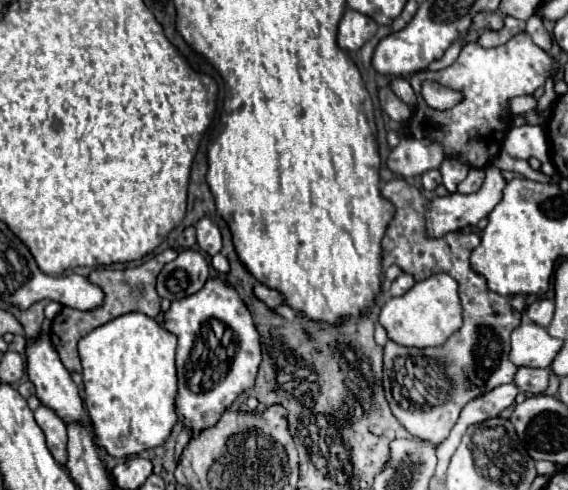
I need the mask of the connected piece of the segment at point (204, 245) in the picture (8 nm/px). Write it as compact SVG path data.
M200 219L196 225L196 233L198 233L198 247L204 253L208 253L208 255L220 253L222 235L220 235L220 229L210 219Z

